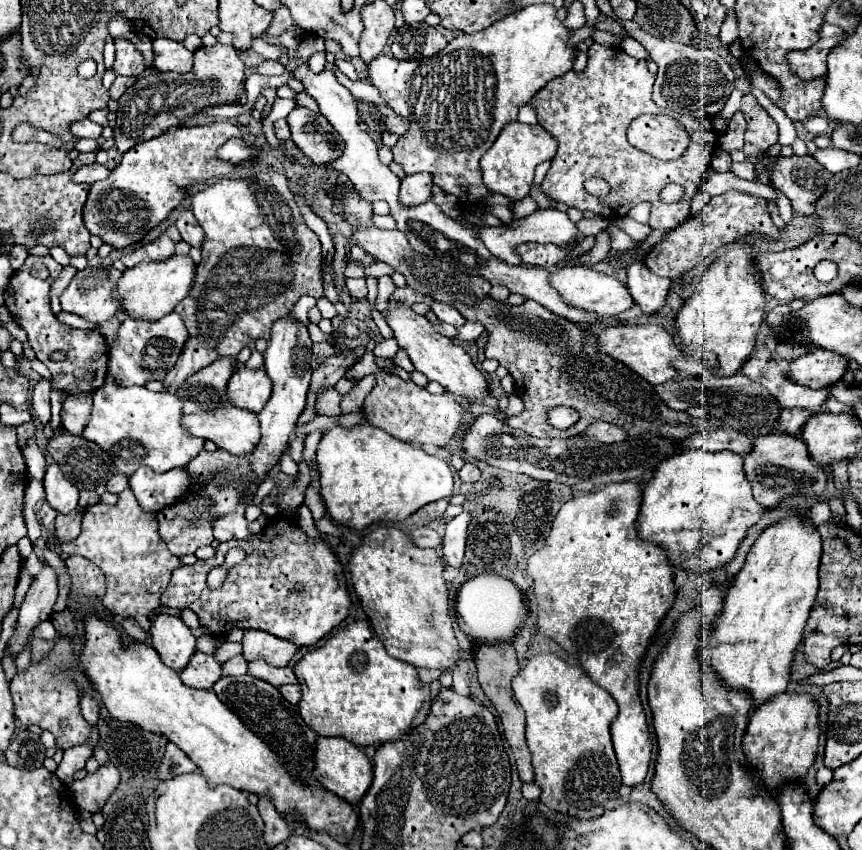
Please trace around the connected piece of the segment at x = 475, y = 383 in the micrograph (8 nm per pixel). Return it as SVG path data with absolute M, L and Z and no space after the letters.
M388 301L388 309L384 311L384 319L390 325L390 329L394 331L394 339L398 341L400 349L404 349L408 353L408 357L414 363L416 371L424 373L430 381L438 381L442 387L446 387L454 395L462 395L466 399L484 397L484 393L486 393L486 379L474 367L470 355L462 347L454 345L448 337L438 333L434 329L434 325L424 315L414 313L412 307L406 305L406 303Z

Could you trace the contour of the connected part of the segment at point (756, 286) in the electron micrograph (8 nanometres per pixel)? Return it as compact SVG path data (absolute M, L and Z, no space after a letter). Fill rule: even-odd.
M738 245L738 249L726 251L722 257L718 257L702 277L694 279L694 283L692 283L694 293L676 315L676 343L682 343L690 355L688 359L680 359L680 363L676 367L684 367L684 371L688 371L688 375L704 377L704 371L708 367L704 367L704 363L700 363L700 355L704 351L712 351L718 355L720 377L730 377L740 371L742 363L748 359L750 351L754 349L760 323L766 317L766 311L764 311L766 309L766 291L762 287L762 273L760 273L760 269L756 269L756 261L754 261L756 253L760 253L760 249L754 245L746 245L746 247Z

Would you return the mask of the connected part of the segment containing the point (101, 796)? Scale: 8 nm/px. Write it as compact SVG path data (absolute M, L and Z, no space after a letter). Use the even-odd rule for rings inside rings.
M114 763L100 765L94 773L88 773L84 779L74 781L70 785L74 803L90 813L96 813L104 807L106 799L114 793L120 783L120 773L116 771Z

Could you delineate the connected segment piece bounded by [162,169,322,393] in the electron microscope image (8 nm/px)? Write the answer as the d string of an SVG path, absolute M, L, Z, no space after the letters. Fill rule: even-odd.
M264 169L264 179L218 179L206 189L194 193L192 213L200 227L204 229L202 241L202 261L196 267L196 277L190 293L174 307L184 319L190 339L176 365L166 373L162 385L176 393L180 385L214 363L220 357L236 357L248 339L264 337L268 339L270 327L276 319L284 317L300 295L322 297L322 277L320 277L320 241L318 235L304 223L292 191L288 189L288 179L274 171Z

